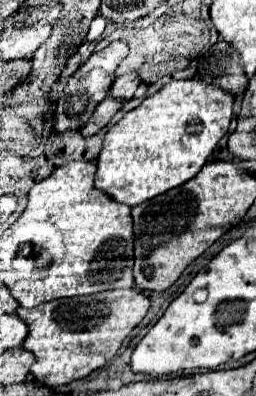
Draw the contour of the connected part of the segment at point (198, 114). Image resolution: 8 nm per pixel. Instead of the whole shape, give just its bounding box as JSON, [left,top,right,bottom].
[95,80,233,206]

